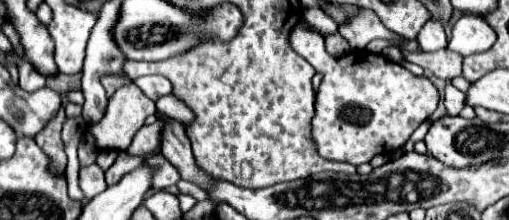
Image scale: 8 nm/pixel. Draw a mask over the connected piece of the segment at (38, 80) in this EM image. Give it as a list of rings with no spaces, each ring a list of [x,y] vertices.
[[[21,59],[21,61],[17,63],[17,69],[19,69],[19,85],[21,85],[25,91],[35,91],[35,89],[39,89],[39,87],[45,85],[43,75],[39,75],[39,73],[31,67],[31,63],[27,63],[25,59]]]

